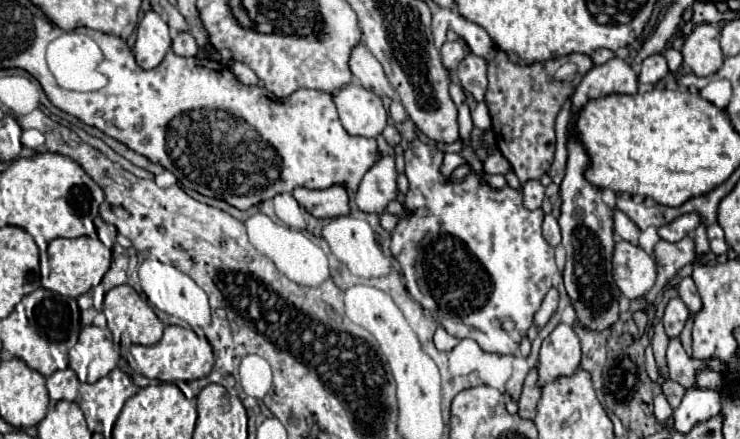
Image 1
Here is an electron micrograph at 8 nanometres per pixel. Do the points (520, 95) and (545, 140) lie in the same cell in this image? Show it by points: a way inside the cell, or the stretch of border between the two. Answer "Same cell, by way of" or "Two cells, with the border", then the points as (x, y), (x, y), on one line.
Same cell, by way of (549, 108)

